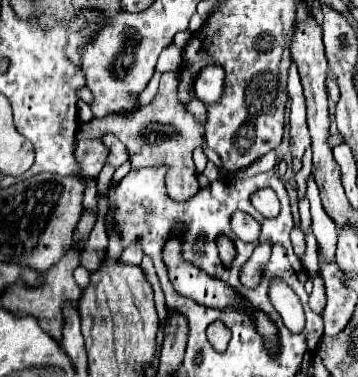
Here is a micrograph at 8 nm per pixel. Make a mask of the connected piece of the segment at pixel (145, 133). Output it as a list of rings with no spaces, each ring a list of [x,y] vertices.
[[[163,73],[159,91],[149,105],[135,111],[111,113],[109,117],[81,123],[79,137],[101,141],[109,133],[115,135],[119,141],[123,141],[123,145],[129,151],[131,171],[165,165],[167,169],[165,187],[169,191],[169,197],[173,197],[173,201],[187,201],[199,189],[191,153],[203,141],[203,125],[191,113],[187,113],[187,109],[177,101],[177,83],[179,83],[179,73]]]

